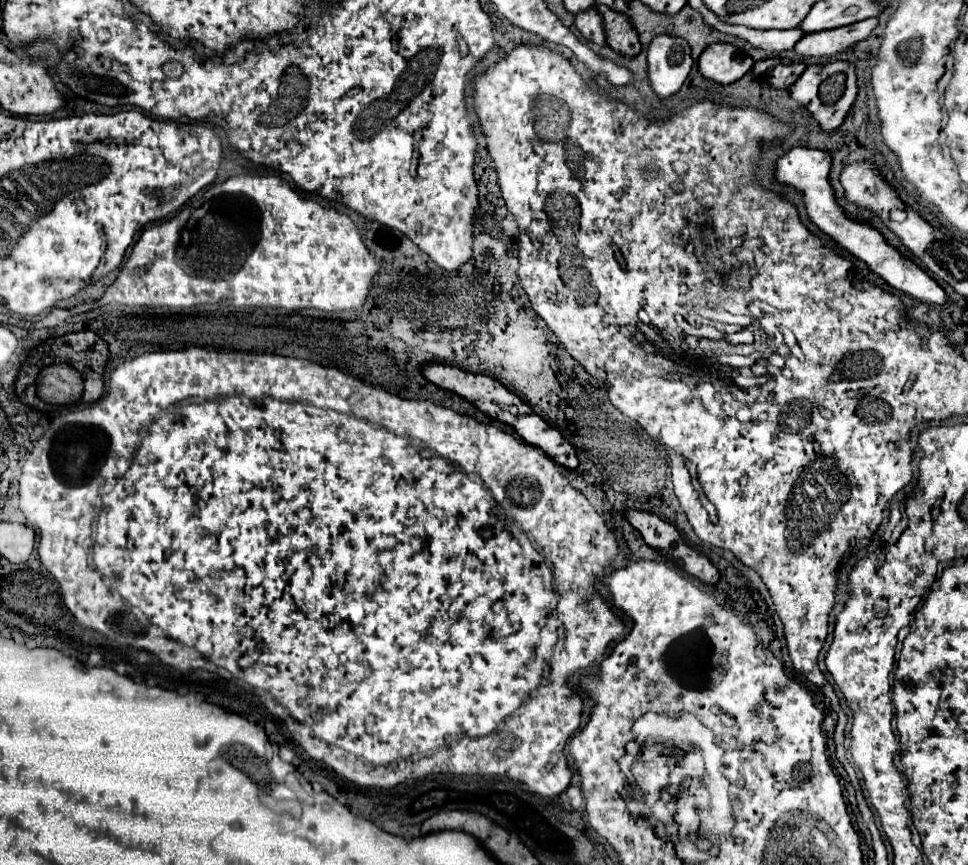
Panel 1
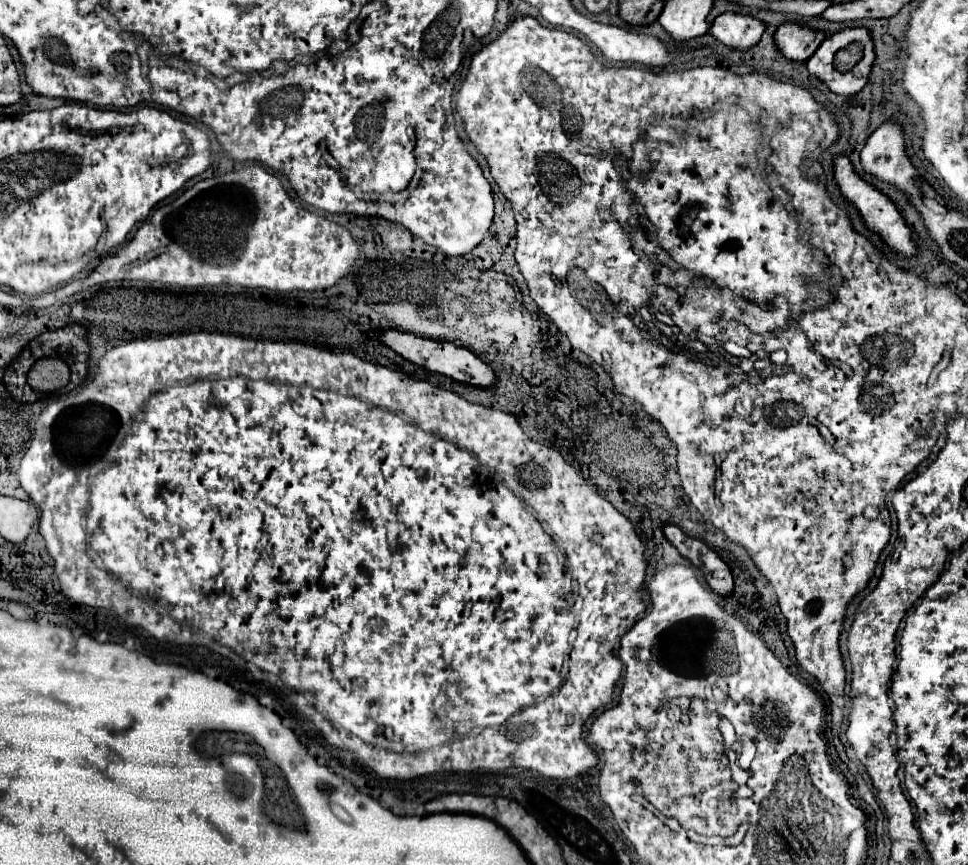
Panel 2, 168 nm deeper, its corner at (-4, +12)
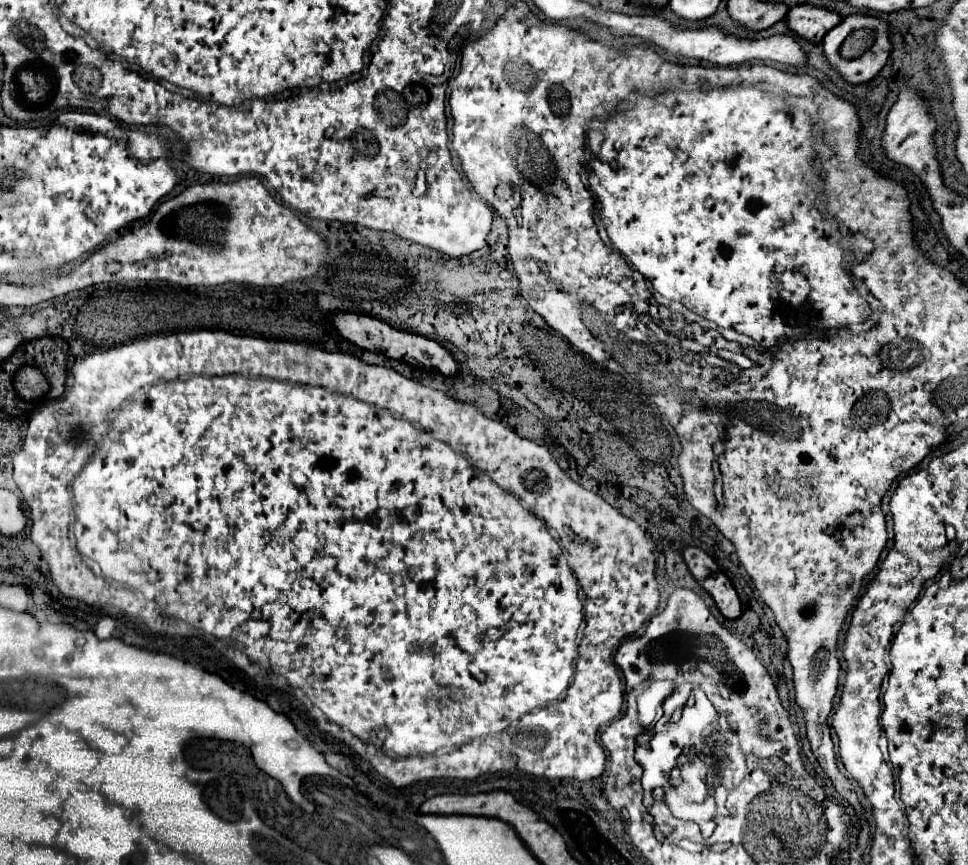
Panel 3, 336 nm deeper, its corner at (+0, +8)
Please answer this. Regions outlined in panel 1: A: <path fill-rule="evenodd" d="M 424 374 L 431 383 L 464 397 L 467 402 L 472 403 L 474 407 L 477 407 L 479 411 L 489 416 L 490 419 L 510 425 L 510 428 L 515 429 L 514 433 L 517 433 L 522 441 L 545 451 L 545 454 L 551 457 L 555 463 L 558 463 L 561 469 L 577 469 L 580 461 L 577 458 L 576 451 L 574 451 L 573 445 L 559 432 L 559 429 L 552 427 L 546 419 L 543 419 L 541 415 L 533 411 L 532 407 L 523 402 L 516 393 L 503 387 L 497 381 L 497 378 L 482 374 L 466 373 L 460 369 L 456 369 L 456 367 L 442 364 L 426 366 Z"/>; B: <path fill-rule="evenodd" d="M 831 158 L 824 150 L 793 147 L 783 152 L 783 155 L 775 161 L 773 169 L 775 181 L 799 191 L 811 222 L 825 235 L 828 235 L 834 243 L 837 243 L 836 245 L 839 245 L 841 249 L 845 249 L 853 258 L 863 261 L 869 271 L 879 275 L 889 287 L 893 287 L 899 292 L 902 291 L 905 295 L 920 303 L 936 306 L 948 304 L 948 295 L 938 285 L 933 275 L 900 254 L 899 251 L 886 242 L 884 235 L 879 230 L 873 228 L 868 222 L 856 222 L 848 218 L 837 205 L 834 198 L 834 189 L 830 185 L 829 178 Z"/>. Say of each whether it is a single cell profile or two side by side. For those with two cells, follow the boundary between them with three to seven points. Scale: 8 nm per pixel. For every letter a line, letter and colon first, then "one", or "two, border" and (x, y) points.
A: one
B: one

